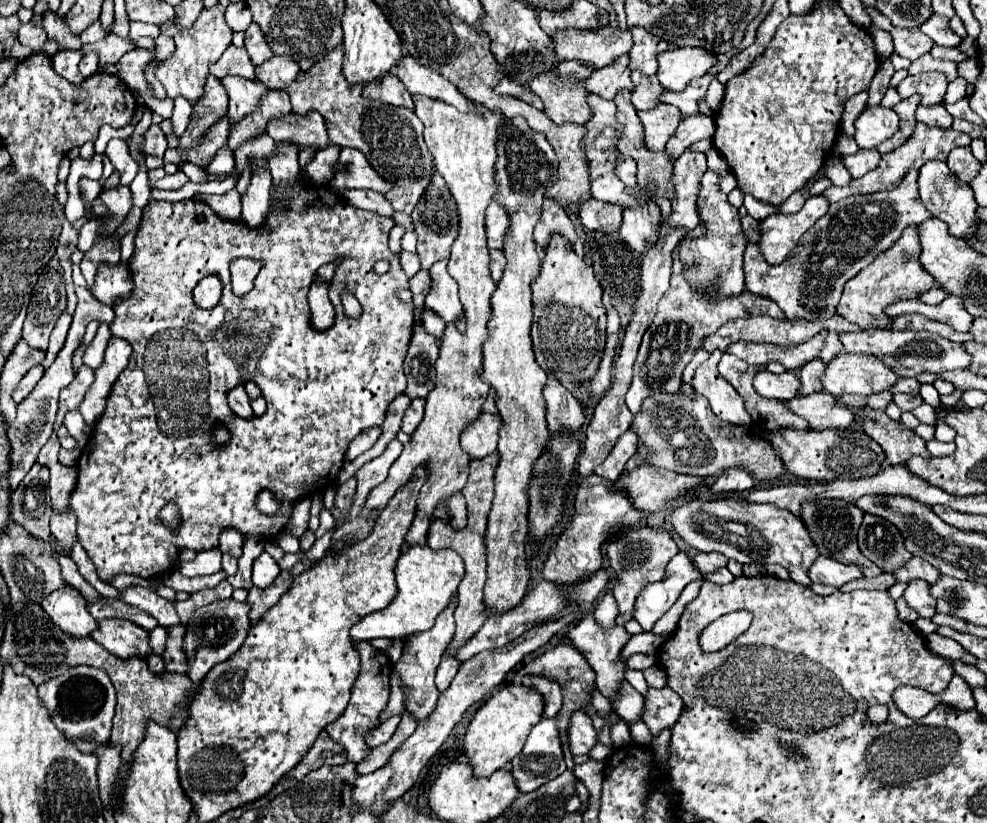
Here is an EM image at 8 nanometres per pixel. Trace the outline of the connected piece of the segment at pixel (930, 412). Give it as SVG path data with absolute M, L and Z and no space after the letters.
M921 404L913 410L913 416L921 422L921 424L935 424L937 422L937 412L933 406L929 404Z

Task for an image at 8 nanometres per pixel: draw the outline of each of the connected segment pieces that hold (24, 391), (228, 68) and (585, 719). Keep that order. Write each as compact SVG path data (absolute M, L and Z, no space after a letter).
M37 364L37 366L33 366L25 376L23 376L23 380L19 382L19 386L15 388L15 392L13 392L13 400L19 404L19 402L23 402L29 394L31 394L31 390L37 386L37 382L41 380L41 376L43 376L43 366L41 364Z
M233 44L227 48L227 52L221 56L221 60L209 68L209 72L217 78L225 78L229 74L251 78L253 70L255 70L255 66L251 64L245 48L235 48Z
M575 712L571 716L569 726L569 748L573 756L581 756L581 752L591 752L597 744L597 730L593 728L591 718L585 712Z

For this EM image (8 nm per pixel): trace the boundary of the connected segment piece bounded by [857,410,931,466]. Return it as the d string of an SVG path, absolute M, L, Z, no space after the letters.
M857 412L867 416L863 430L885 450L889 464L901 464L909 460L911 456L921 456L921 458L931 458L925 440L921 440L915 432L907 430L899 422L893 422L887 418L885 412Z

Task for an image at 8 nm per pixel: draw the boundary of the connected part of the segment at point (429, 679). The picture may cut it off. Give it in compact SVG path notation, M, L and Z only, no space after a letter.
M457 598L453 600L453 604L449 604L449 608L445 608L445 612L441 612L435 620L435 626L431 630L425 630L425 632L417 632L417 636L411 636L407 640L407 648L401 656L401 660L395 664L395 672L401 674L401 680L405 684L405 706L407 710L415 716L415 718L425 718L429 716L433 710L435 710L435 704L437 704L437 698L439 698L439 690L435 686L435 672L437 672L437 666L441 662L441 656L449 644L449 640L453 638L453 632L455 632L455 620L453 620L453 612L455 612L455 606L457 606Z

